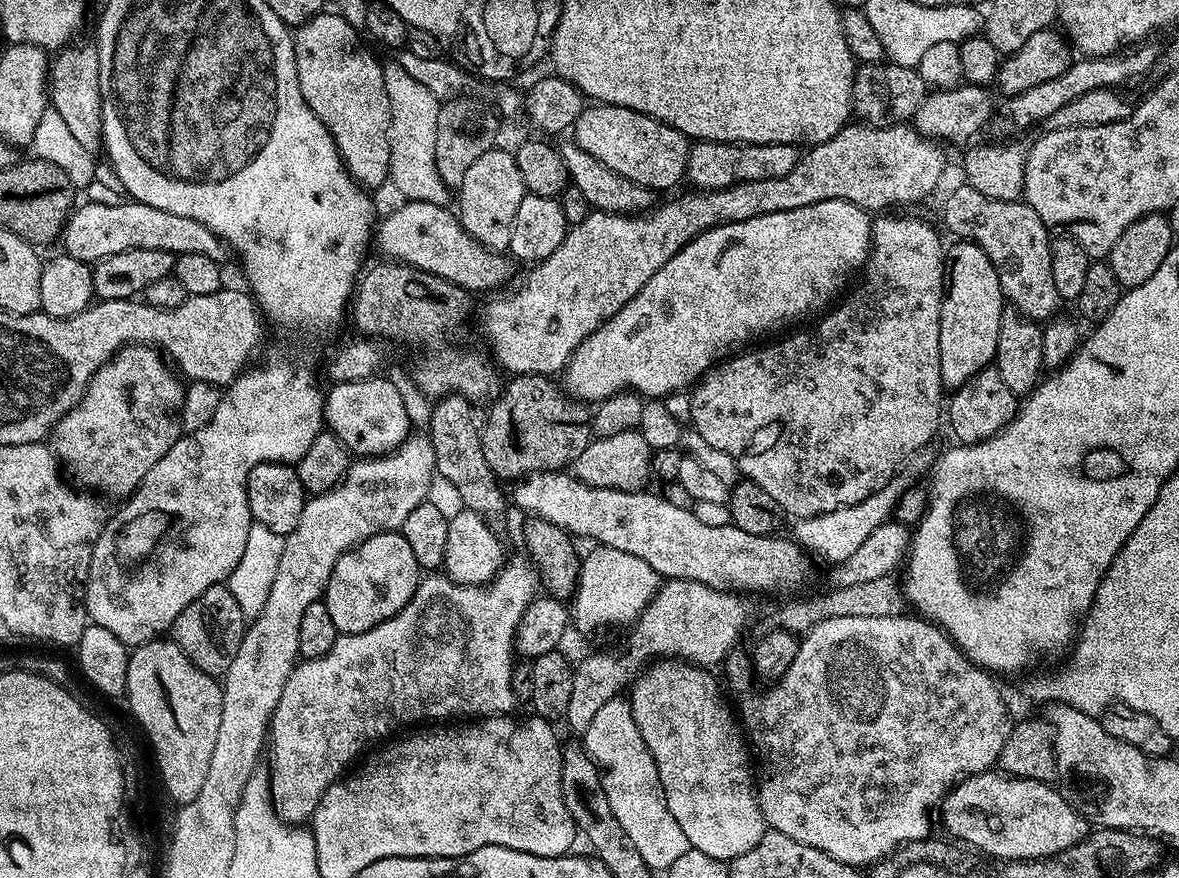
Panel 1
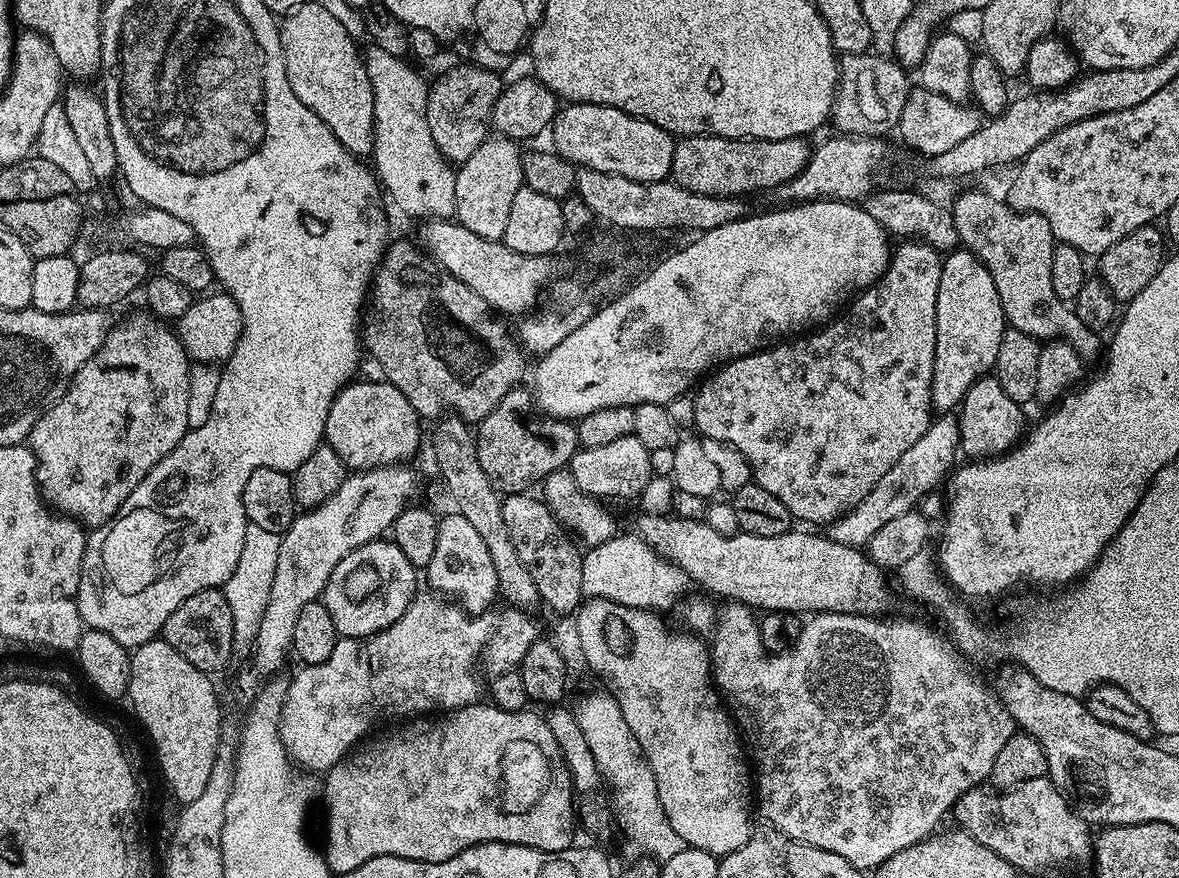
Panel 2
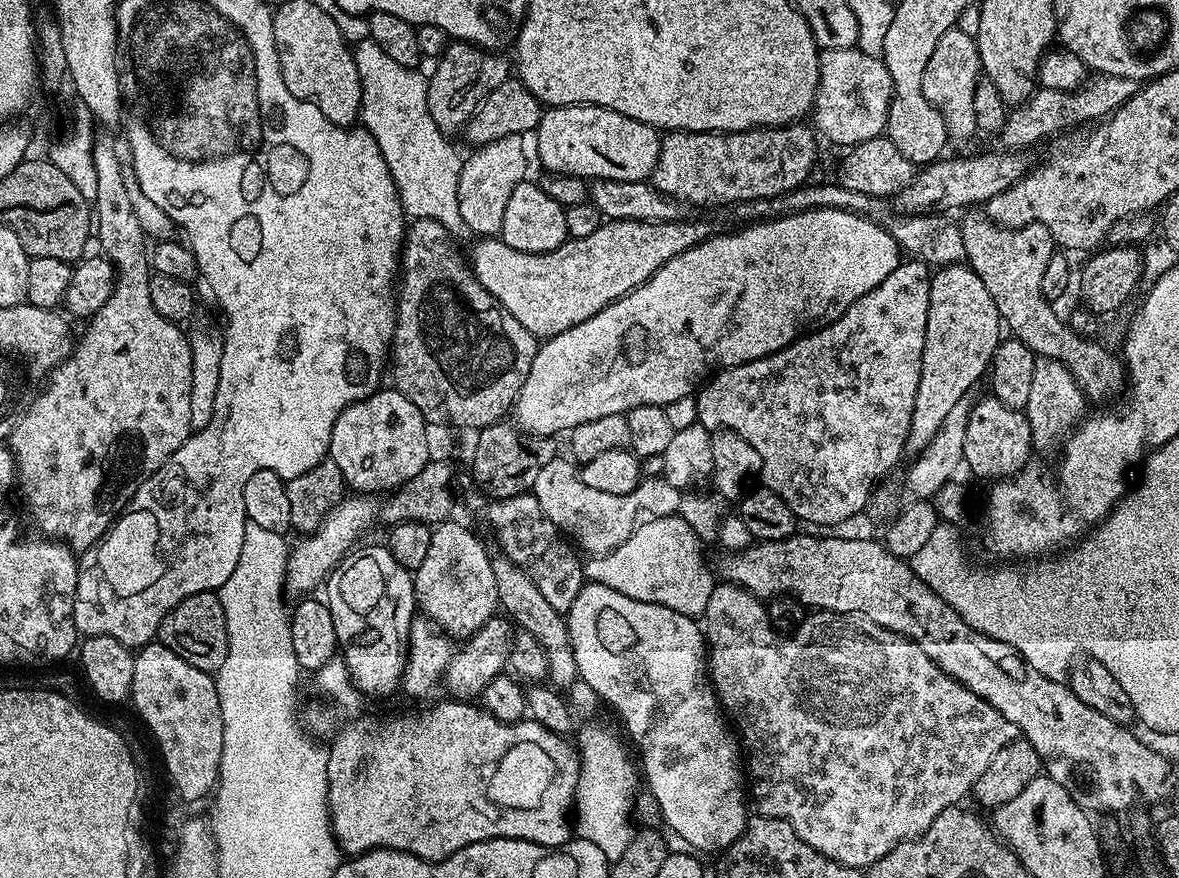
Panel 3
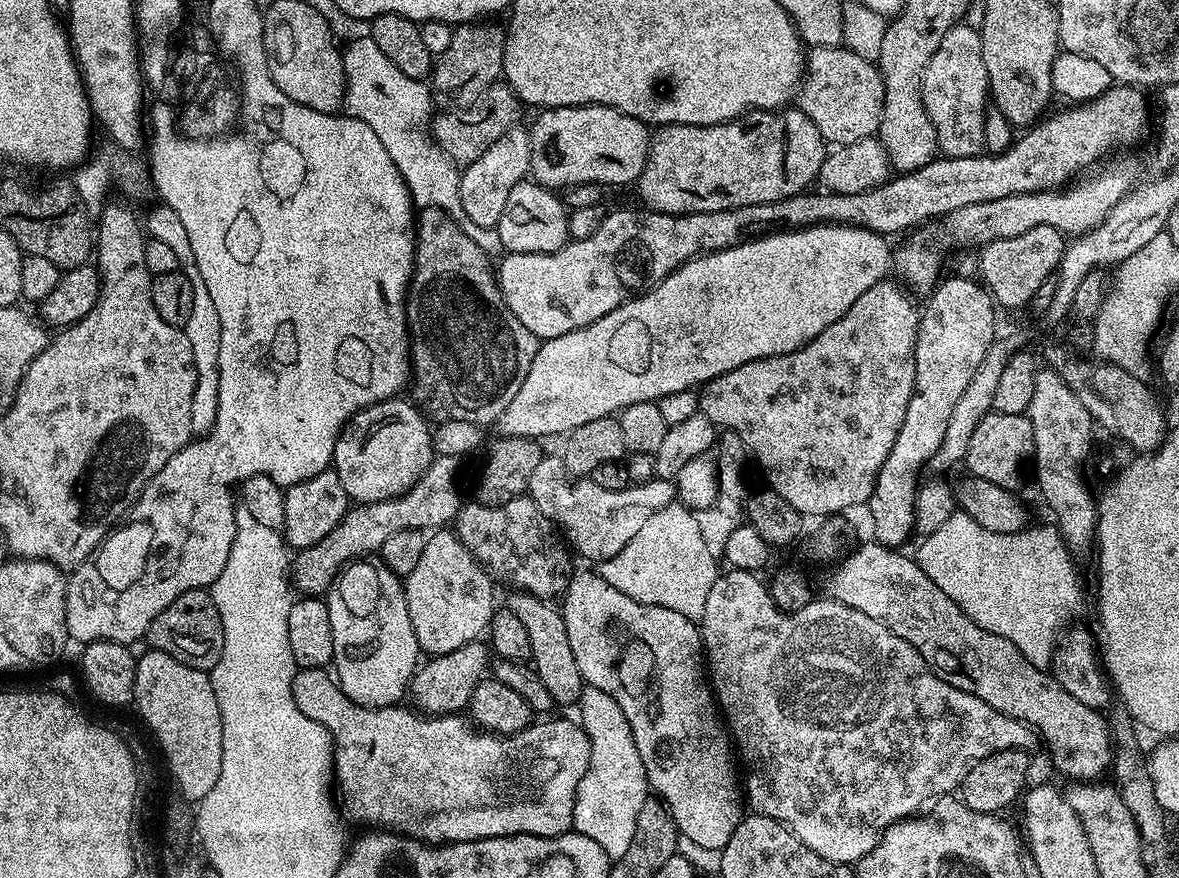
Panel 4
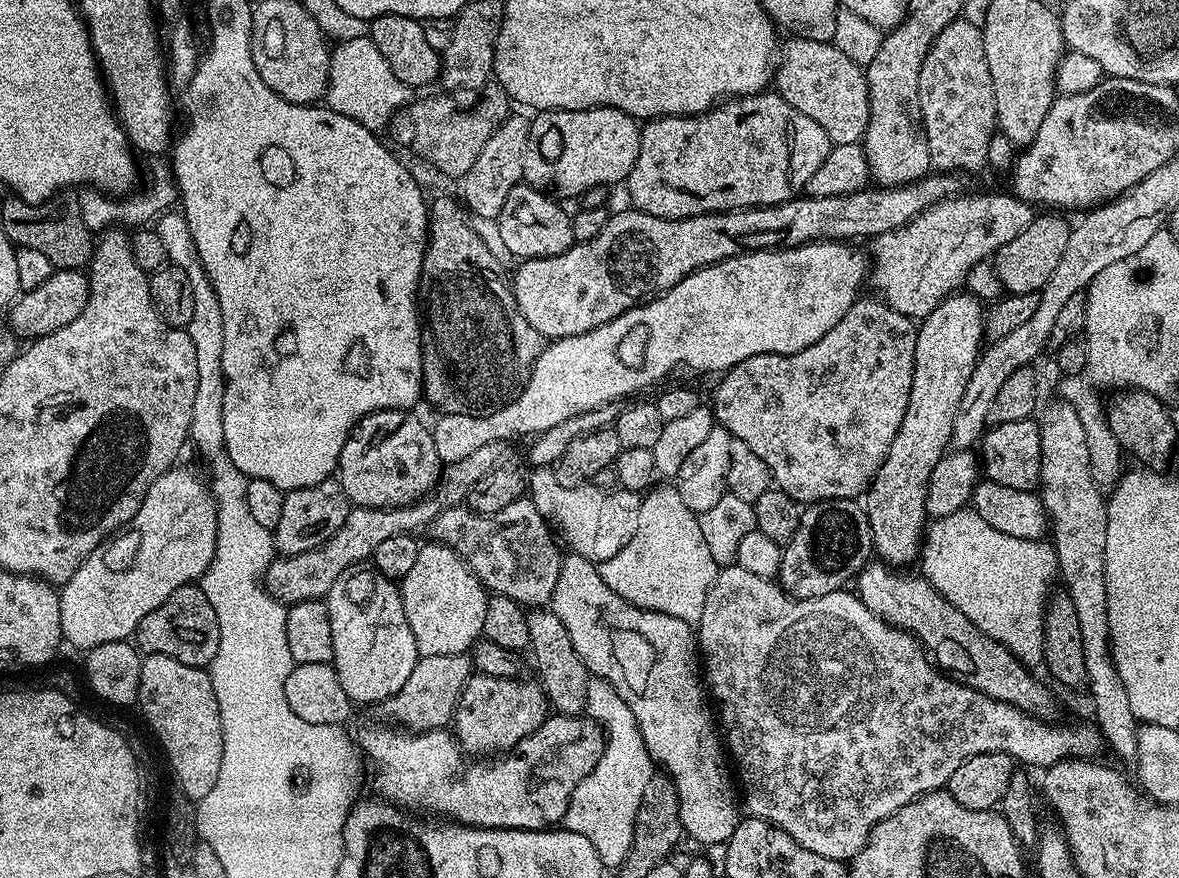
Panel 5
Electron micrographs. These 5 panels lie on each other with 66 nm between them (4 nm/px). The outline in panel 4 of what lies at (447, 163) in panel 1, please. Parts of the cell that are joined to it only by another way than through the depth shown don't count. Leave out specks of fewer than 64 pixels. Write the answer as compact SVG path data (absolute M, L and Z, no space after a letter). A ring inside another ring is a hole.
M473 22L453 27L450 46L435 57L430 73L434 100L444 110L466 110L504 75L505 29L496 22Z

